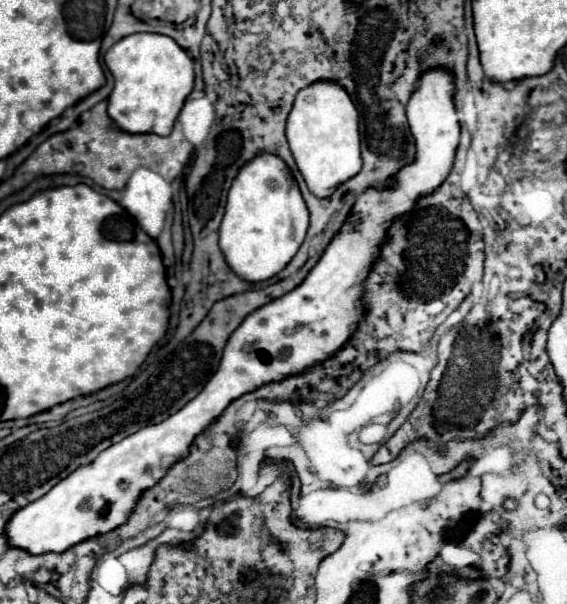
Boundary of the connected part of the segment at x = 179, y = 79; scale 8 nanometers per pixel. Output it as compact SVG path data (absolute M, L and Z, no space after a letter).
M133 33L117 41L103 57L107 69L115 79L113 93L109 95L109 117L117 123L117 127L125 133L155 133L155 135L169 135L173 131L173 123L193 89L193 61L189 59L187 51L181 49L171 37L157 35L157 33Z

